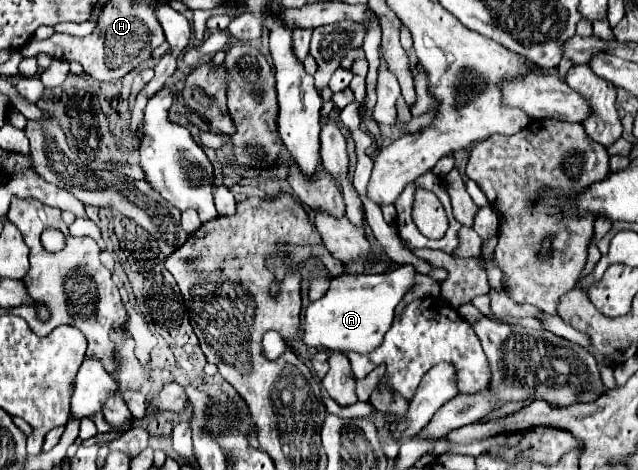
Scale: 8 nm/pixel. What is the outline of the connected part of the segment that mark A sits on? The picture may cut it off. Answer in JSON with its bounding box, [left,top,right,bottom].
[303,264,415,352]

